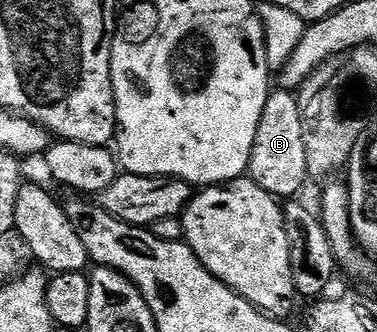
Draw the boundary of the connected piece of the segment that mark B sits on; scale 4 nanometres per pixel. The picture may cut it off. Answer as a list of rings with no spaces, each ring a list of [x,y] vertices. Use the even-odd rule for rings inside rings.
[[[273,90],[263,106],[259,130],[255,130],[255,146],[249,159],[248,179],[255,181],[267,194],[278,198],[293,198],[310,179],[307,170],[307,150],[303,146],[302,101],[292,91]]]

